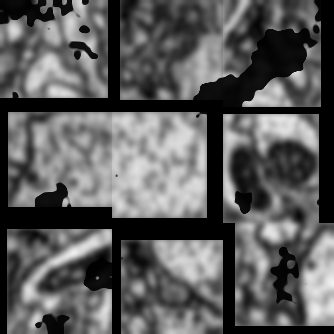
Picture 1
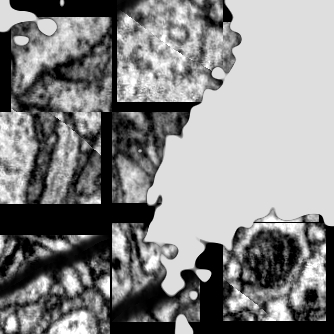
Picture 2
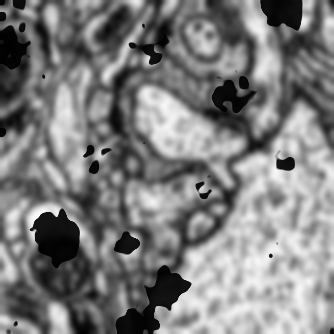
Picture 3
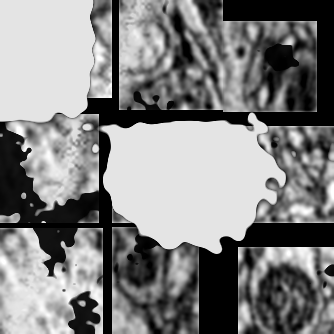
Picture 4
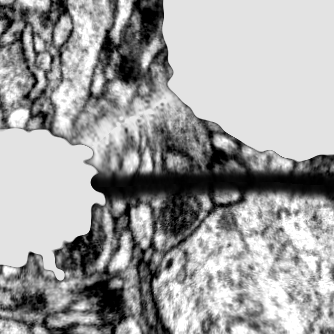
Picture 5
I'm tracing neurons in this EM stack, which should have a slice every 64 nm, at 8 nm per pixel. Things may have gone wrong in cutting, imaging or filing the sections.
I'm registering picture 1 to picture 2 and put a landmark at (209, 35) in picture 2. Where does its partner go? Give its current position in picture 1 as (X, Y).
(49, 141)

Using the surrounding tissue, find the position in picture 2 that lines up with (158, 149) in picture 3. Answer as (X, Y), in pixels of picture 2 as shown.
(82, 51)

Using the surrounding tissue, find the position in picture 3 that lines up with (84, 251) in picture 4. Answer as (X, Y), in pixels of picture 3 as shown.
(237, 237)

